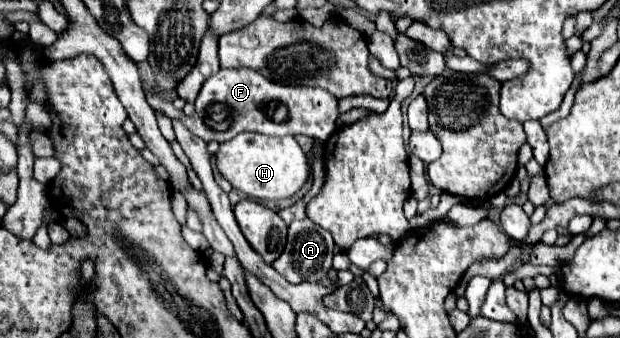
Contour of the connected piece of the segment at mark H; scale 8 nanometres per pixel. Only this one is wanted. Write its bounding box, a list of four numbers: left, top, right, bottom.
[216,133,308,199]

